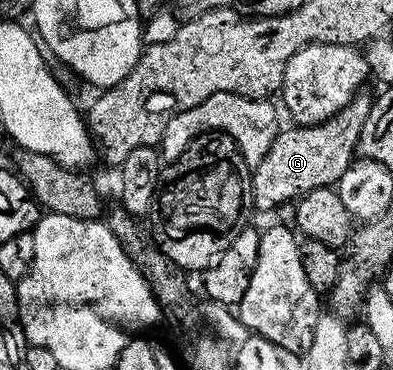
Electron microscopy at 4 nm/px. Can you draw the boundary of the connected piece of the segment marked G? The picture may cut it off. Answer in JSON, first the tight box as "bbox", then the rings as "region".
{"bbox":[248,93,371,212],"region":[[[359,93],[342,111],[338,111],[330,119],[318,123],[315,127],[291,126],[291,131],[279,130],[264,161],[253,168],[252,178],[248,184],[248,195],[252,207],[258,211],[273,212],[282,203],[303,199],[314,189],[334,187],[344,177],[356,159],[358,138],[364,129],[364,121],[368,121],[371,100]]]}

